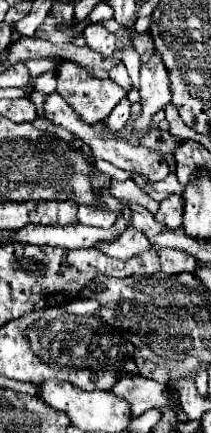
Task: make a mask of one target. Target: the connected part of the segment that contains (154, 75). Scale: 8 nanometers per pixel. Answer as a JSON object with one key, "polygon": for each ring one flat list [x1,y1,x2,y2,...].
{"polygon":[[155,54,151,62,141,64,141,114,133,122,133,134,145,136,151,128,151,118,171,102,171,92,169,92,169,78,167,70,161,62,161,58]]}

